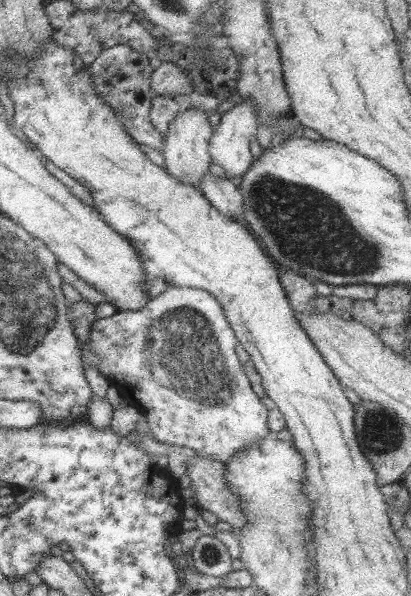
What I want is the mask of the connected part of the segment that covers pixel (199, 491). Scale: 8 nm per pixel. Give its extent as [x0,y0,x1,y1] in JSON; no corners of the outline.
[185,457,248,529]

